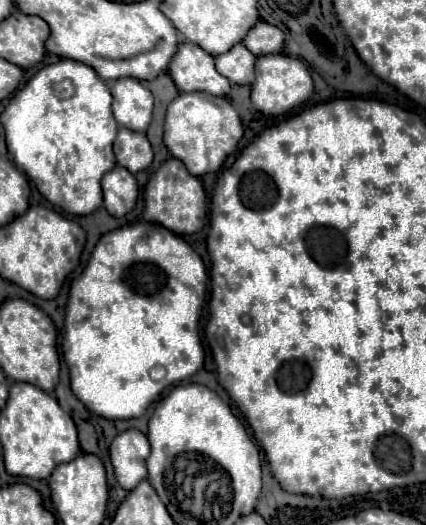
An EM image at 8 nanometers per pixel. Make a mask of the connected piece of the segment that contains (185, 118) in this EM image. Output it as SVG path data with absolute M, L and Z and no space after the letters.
M179 93L165 113L165 145L173 157L181 159L189 167L191 175L205 175L217 171L225 157L235 151L243 127L239 113L225 97L213 97L209 93Z

